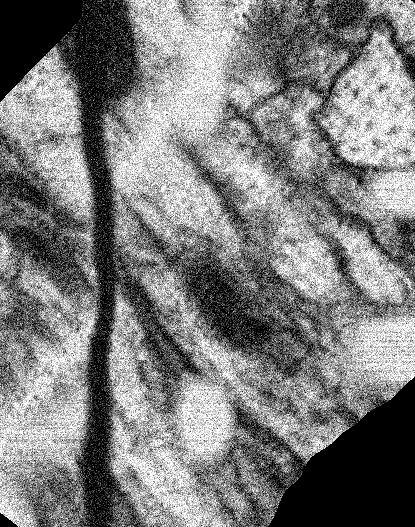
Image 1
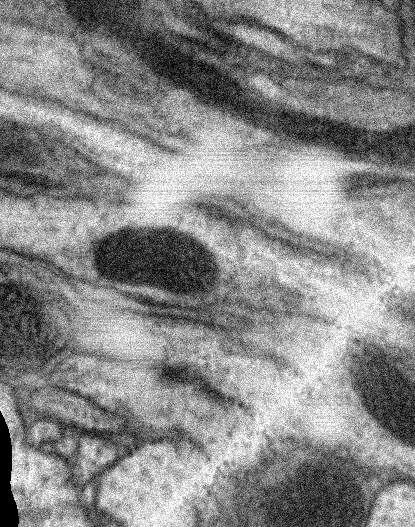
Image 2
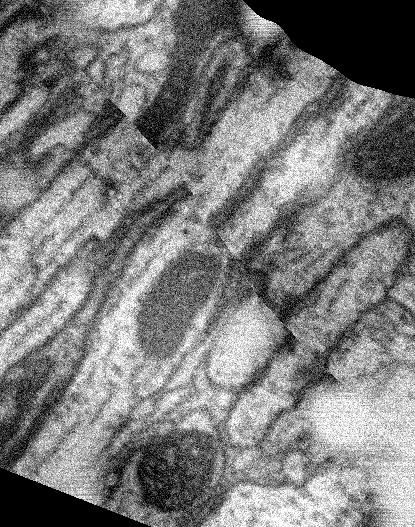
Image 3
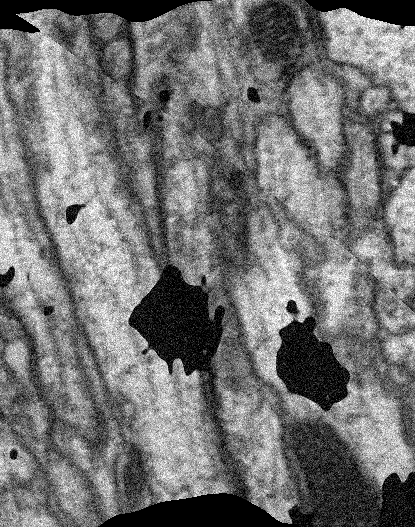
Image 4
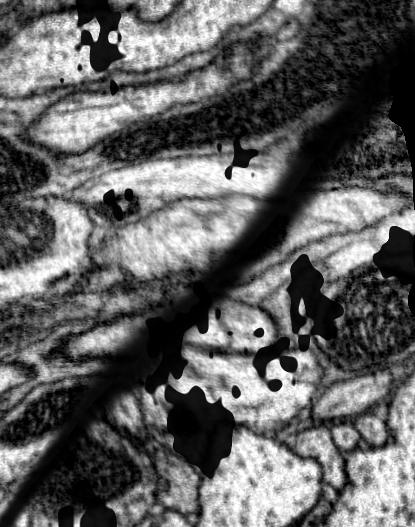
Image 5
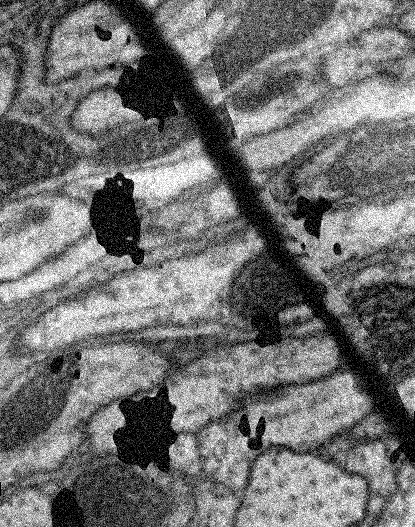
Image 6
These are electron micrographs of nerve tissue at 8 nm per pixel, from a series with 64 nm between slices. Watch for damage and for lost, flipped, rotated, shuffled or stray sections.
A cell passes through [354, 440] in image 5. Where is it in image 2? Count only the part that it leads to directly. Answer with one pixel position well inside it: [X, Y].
[66, 447]

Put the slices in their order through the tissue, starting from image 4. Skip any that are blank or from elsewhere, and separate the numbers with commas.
4, 1, 3, 2, 6, 5

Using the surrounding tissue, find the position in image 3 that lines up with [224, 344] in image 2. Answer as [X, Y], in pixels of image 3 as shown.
[306, 304]

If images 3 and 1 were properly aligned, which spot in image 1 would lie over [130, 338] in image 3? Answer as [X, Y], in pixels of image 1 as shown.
[245, 361]

